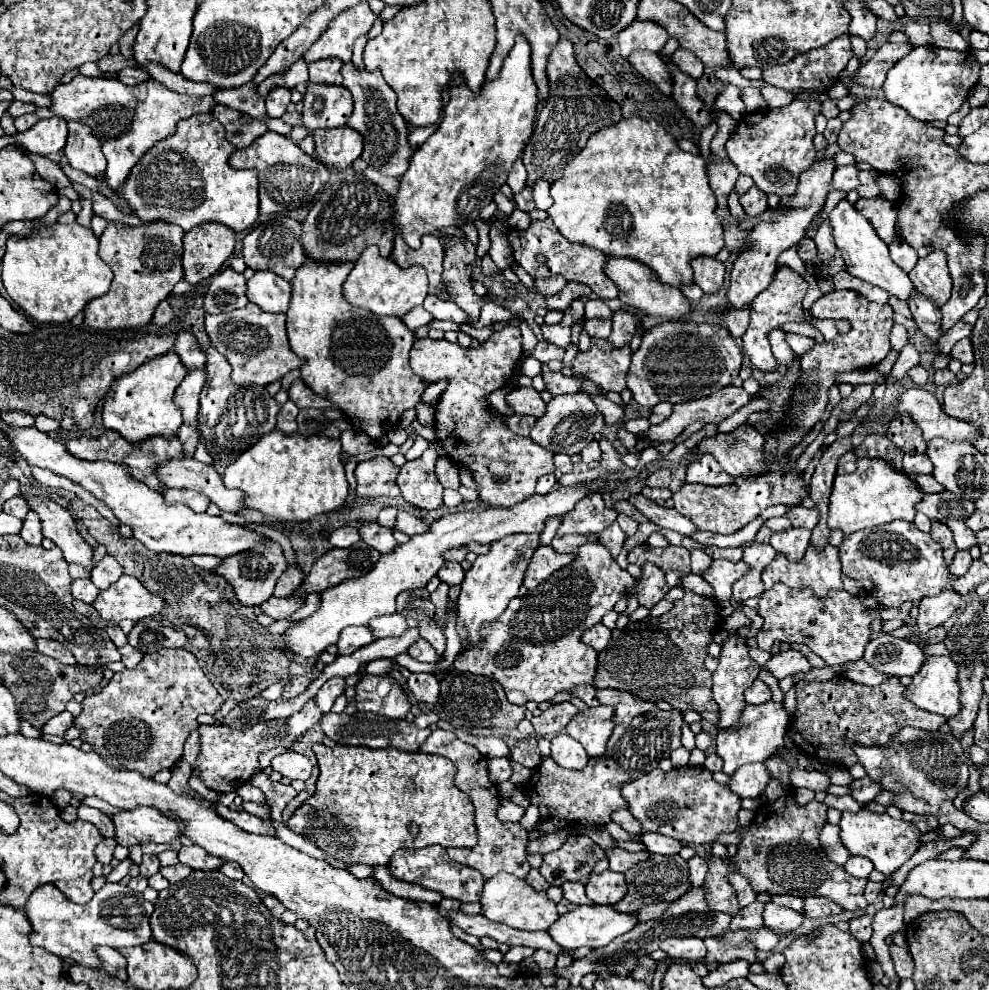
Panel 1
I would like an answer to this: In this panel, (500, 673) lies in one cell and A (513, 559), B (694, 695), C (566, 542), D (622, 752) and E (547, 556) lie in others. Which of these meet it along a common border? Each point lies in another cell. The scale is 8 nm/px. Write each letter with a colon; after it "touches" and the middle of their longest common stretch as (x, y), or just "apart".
A: touches (490, 621)
B: touches (595, 668)
C: touches (585, 543)
D: apart
E: touches (553, 572)

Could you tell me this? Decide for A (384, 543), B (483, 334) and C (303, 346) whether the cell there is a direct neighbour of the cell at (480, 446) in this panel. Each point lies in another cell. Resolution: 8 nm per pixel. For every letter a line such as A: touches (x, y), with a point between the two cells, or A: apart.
A: apart
B: touches (489, 337)
C: touches (411, 366)

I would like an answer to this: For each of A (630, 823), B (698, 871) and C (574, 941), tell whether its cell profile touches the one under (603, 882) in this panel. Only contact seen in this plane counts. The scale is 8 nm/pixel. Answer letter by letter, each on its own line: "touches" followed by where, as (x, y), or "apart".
A: apart
B: apart
C: touches (602, 904)

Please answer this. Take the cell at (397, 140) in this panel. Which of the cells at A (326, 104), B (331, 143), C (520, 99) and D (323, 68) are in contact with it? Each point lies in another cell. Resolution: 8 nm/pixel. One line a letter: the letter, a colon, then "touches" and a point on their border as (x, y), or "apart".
A: touches (352, 101)
B: touches (361, 137)
C: touches (408, 163)
D: touches (341, 73)

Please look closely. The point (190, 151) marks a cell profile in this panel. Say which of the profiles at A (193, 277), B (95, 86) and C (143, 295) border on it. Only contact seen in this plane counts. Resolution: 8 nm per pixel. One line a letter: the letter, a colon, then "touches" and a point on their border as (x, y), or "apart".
A: touches (212, 221)
B: touches (159, 141)
C: touches (168, 222)

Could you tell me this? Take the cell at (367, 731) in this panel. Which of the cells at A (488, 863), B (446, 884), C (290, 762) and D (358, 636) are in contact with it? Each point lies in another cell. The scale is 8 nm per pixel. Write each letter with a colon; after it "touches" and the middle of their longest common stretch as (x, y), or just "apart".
A: touches (425, 741)
B: apart
C: apart
D: apart

